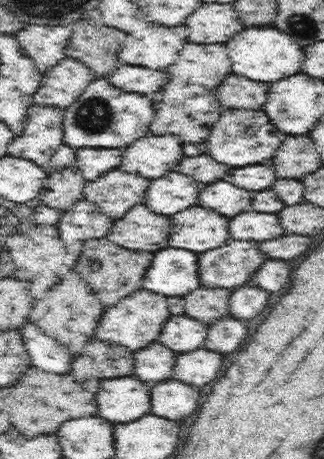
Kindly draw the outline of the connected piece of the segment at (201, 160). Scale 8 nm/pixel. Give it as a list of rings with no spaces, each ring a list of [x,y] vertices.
[[[209,152],[198,156],[184,156],[178,170],[191,176],[194,180],[206,184],[212,184],[218,180],[231,182],[233,167],[216,162]]]

